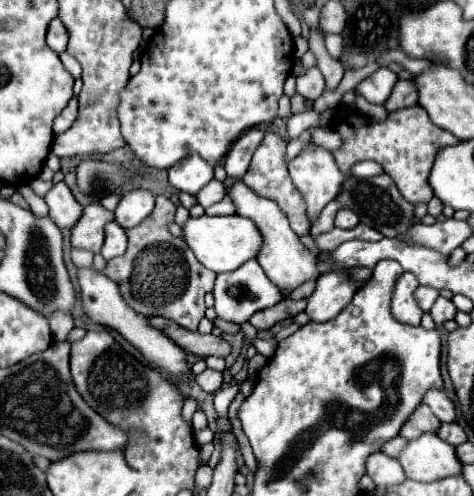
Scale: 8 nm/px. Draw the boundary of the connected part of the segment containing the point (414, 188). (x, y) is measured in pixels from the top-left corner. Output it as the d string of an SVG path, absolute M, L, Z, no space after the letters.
M411 106L395 114L389 114L385 122L373 122L365 116L341 108L341 112L333 120L333 128L343 136L343 148L333 152L333 156L337 160L339 170L345 176L351 176L351 166L355 166L357 162L375 160L385 168L385 172L393 178L395 186L399 188L399 192L411 204L429 202L433 198L433 192L427 184L427 176L431 172L435 156L439 148L457 144L457 138L447 130L437 128L421 106Z

